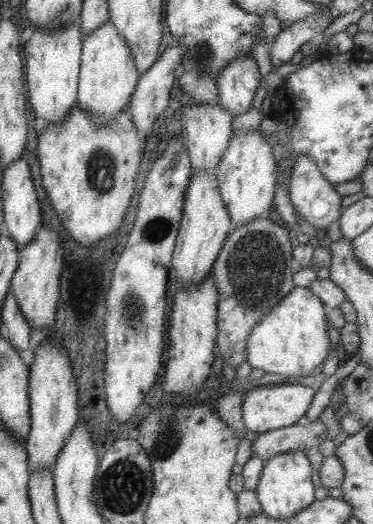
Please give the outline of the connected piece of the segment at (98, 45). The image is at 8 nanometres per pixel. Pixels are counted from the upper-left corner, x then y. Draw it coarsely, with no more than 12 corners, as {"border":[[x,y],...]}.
{"border":[[110,19],[83,38],[77,102],[103,127],[141,75]]}

